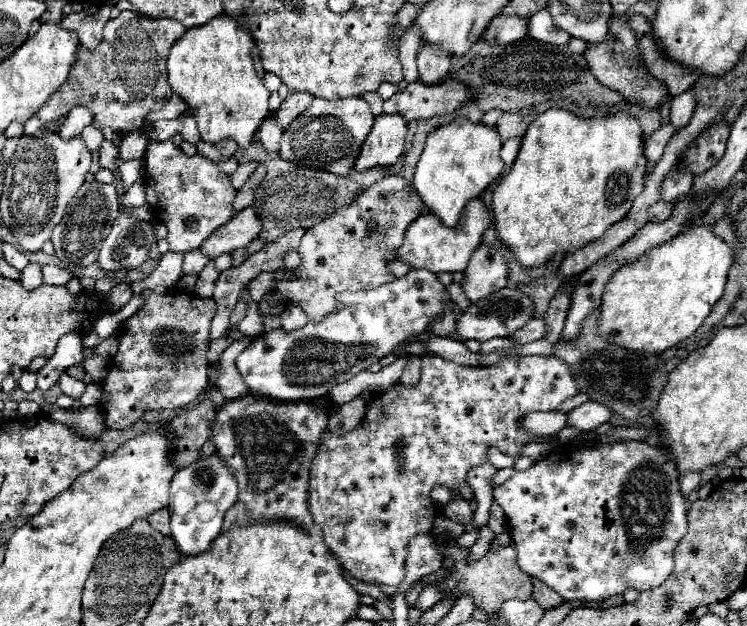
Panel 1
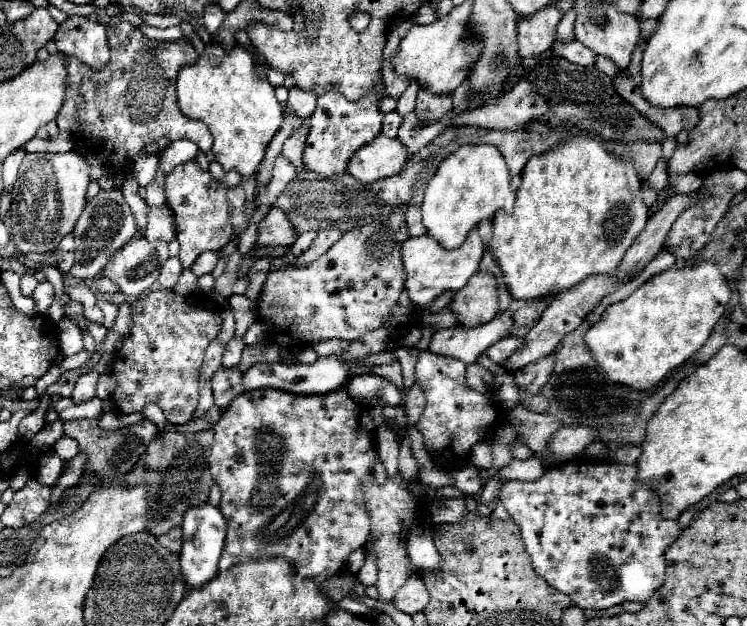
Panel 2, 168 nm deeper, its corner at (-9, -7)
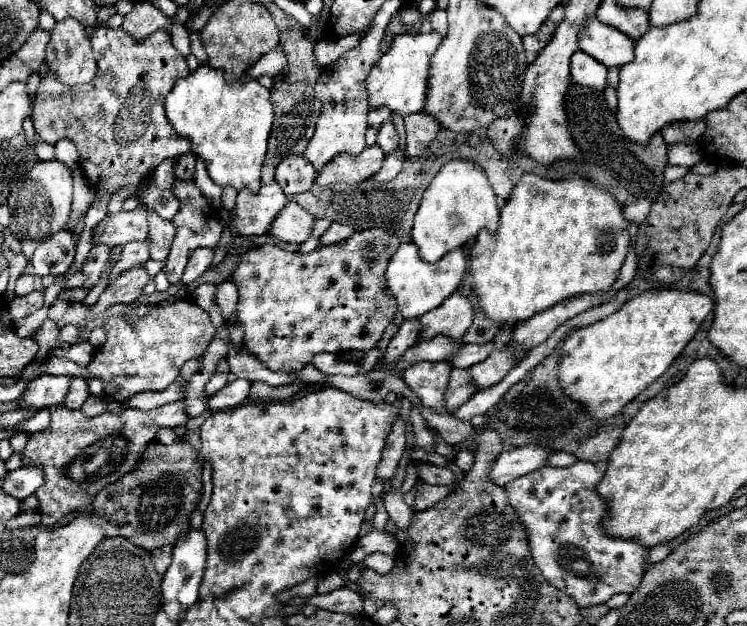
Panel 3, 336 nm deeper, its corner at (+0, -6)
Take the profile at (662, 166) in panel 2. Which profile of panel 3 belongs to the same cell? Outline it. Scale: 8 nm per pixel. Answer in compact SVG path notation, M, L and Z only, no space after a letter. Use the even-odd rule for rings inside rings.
M644 197L642 199L636 199L630 207L624 207L624 215L626 215L626 219L628 221L636 221L636 223L642 223L646 217L648 217L648 213L650 213L650 201L644 201Z

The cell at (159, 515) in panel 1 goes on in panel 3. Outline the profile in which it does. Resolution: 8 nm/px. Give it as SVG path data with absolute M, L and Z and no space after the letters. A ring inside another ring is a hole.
M164 545L162 549L154 549L154 553L152 553L152 561L160 575L164 575L164 571L168 569L168 565L172 561L172 547L174 545Z

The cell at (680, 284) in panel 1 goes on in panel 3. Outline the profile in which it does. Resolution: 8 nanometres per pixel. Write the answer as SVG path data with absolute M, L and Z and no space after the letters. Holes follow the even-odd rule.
M674 287L644 291L614 315L580 327L562 341L558 381L568 397L586 405L592 417L612 417L668 369L712 309L714 301L698 291Z

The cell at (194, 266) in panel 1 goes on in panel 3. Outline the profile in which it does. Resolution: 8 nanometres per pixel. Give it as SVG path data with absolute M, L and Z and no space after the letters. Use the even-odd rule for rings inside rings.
M196 249L184 269L184 275L182 275L182 283L192 283L194 279L198 279L212 263L212 257L214 257L214 251L212 249Z

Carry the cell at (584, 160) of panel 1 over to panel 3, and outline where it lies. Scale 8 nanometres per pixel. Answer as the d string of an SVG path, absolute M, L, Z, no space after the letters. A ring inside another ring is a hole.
M524 173L514 185L510 199L502 207L500 227L496 233L490 235L482 229L476 237L476 243L470 251L472 287L484 313L492 321L504 325L522 323L534 313L540 313L562 299L586 291L610 289L624 263L628 247L628 221L612 191L594 185L580 173L568 175L564 179L544 179L536 173Z

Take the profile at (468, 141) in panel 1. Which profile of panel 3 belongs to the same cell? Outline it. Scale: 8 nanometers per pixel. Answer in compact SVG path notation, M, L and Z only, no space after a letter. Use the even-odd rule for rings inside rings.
M450 159L446 165L442 165L422 195L412 225L412 241L418 245L424 261L436 263L448 251L466 245L466 241L476 237L480 229L494 233L498 229L498 219L498 199L480 163L474 159Z

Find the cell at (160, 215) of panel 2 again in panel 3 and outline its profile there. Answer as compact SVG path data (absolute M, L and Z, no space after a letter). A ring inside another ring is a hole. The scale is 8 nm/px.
M147 209L147 211L150 233L148 233L146 241L148 241L150 259L164 261L168 257L168 249L170 249L170 243L174 239L174 225L170 221L162 219L160 215L151 209Z

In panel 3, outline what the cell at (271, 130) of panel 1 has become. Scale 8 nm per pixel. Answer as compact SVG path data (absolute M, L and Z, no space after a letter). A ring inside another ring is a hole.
M276 181L268 187L260 187L258 193L242 189L236 199L236 215L232 223L240 235L264 235L288 201L290 199L282 193Z

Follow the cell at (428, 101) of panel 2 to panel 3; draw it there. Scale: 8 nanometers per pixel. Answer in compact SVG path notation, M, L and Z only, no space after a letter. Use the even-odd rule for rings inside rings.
M418 111L410 113L410 117L404 117L406 123L406 155L408 157L422 157L430 141L438 133L438 121L430 117L430 113Z

